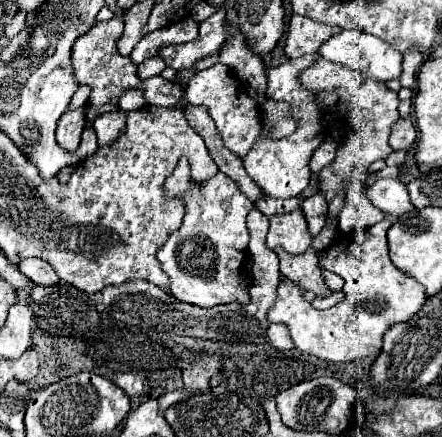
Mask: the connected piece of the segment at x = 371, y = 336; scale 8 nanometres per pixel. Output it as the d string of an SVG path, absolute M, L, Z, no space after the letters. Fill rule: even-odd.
M384 218L382 222L360 230L350 242L342 242L342 244L332 244L324 256L320 258L320 268L334 272L338 276L344 278L344 300L338 302L336 306L328 308L328 310L316 310L310 302L306 302L300 294L298 284L294 284L288 278L282 278L278 288L276 288L276 300L274 306L270 308L270 312L266 314L266 318L270 320L270 324L286 324L290 338L294 342L294 346L306 354L312 354L316 358L328 360L328 362L354 362L358 358L376 358L378 352L382 350L382 336L384 332L398 324L398 322L406 322L408 318L412 318L420 306L426 302L426 292L422 288L422 284L418 284L416 280L404 276L404 272L400 272L390 256L388 256L388 242L386 242L386 230L392 226L390 218Z

